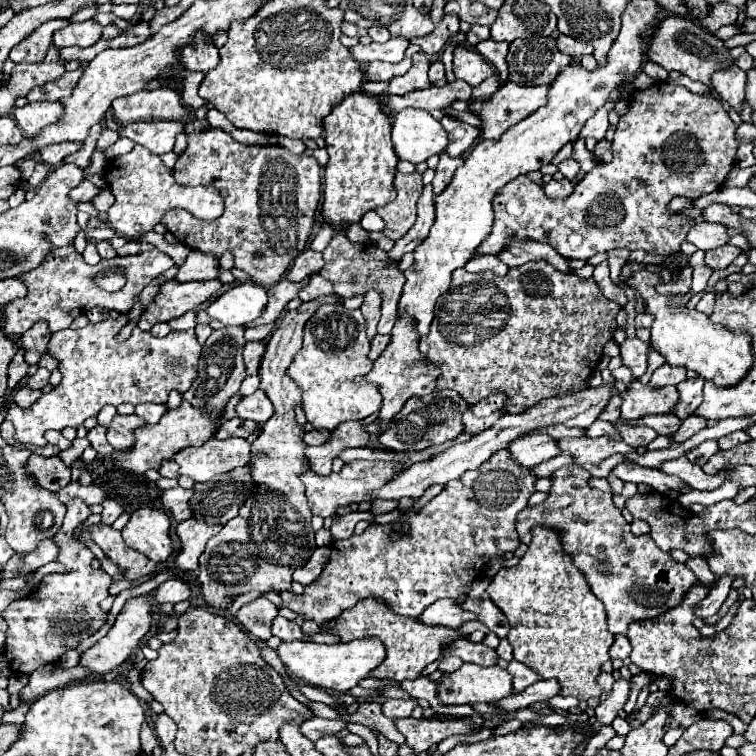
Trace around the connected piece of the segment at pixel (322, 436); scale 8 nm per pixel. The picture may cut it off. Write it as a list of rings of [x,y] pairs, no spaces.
[[[312,429],[312,431],[306,431],[306,435],[304,435],[306,445],[326,443],[326,439],[330,439],[330,433],[328,433],[328,431],[316,431],[316,429]]]

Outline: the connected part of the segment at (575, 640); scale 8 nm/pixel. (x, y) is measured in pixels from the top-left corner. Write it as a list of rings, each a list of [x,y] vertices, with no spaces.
[[[534,527],[532,543],[526,555],[516,567],[502,567],[490,581],[486,593],[512,625],[508,641],[514,649],[514,659],[524,663],[544,679],[558,679],[562,685],[562,695],[574,695],[580,701],[586,701],[590,697],[602,695],[596,677],[600,675],[600,665],[610,659],[608,649],[614,643],[614,635],[606,627],[606,611],[602,601],[592,595],[586,577],[574,567],[570,555],[566,555],[566,551],[562,549],[560,539],[560,531],[554,527]]]

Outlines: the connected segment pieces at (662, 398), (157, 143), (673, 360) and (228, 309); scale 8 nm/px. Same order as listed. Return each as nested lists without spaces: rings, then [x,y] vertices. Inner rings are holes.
[[[634,379],[630,389],[622,395],[622,419],[632,421],[646,415],[660,415],[660,413],[674,413],[678,403],[678,389],[676,387],[662,387],[652,389],[650,385],[642,385]]]
[[[138,121],[138,123],[128,123],[120,129],[120,137],[128,137],[130,141],[146,147],[148,151],[152,151],[154,155],[162,155],[174,149],[174,141],[176,135],[184,131],[184,123],[182,121]]]
[[[650,271],[634,273],[634,277],[628,283],[644,297],[648,313],[656,317],[652,325],[652,345],[658,353],[664,355],[668,365],[692,369],[702,379],[712,381],[718,387],[734,387],[742,381],[742,377],[746,377],[746,373],[754,365],[750,335],[746,333],[734,335],[726,327],[712,323],[710,317],[706,317],[704,313],[690,311],[686,307],[680,309],[668,307],[668,295],[658,295],[654,289],[660,283],[660,277]]]
[[[238,283],[208,305],[208,315],[224,325],[248,325],[258,319],[268,303],[266,289],[258,283]]]

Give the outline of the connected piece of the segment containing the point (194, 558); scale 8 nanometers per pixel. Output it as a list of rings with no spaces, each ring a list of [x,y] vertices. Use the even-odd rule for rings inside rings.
[[[188,519],[178,525],[178,537],[182,541],[182,551],[178,553],[175,563],[178,568],[186,571],[194,571],[198,568],[198,559],[206,547],[206,541],[216,535],[222,529],[222,525],[206,525],[200,519]]]

